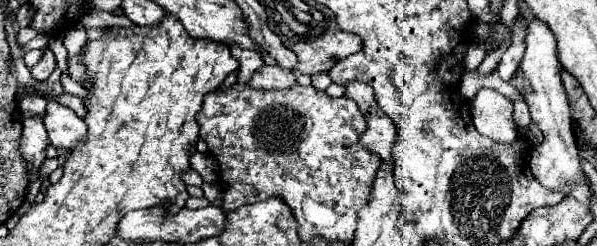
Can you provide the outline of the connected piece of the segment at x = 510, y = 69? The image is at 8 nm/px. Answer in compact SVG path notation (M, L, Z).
M515 22L513 26L513 42L509 46L509 50L503 54L499 66L497 66L497 72L503 80L511 80L513 78L513 72L517 70L521 58L523 58L523 52L525 52L525 44L523 44L523 38L525 38L525 26L521 22Z

